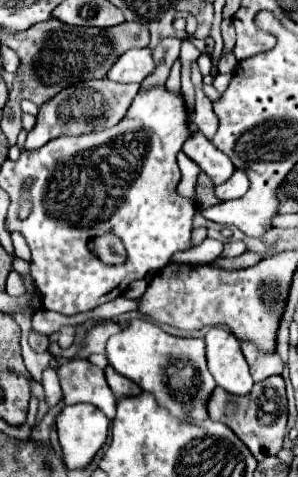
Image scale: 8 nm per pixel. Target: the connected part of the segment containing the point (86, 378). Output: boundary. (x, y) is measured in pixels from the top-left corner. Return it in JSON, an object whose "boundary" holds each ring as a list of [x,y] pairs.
{"boundary":[[[74,359],[58,369],[60,387],[66,405],[92,403],[100,407],[110,419],[116,415],[116,399],[106,383],[104,371],[86,359]]]}

